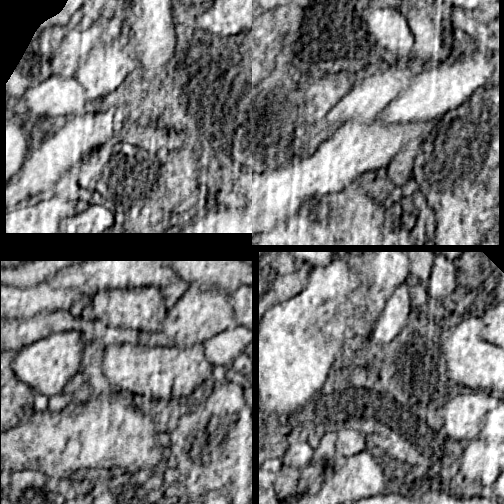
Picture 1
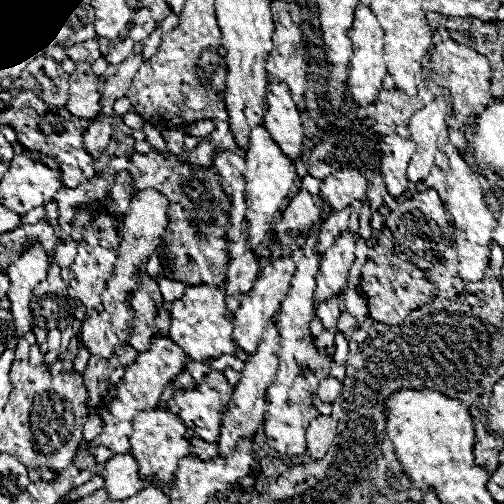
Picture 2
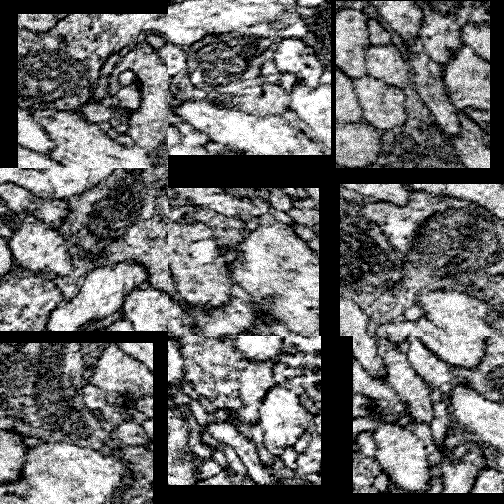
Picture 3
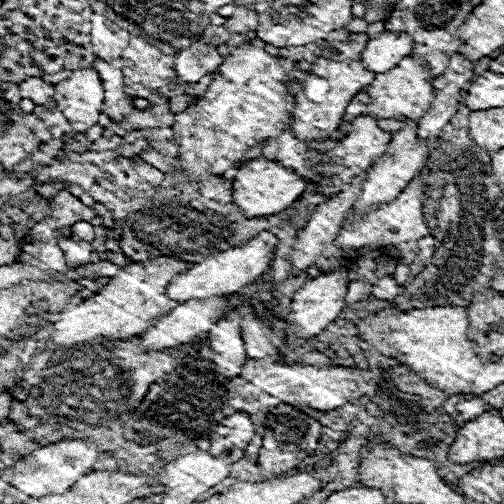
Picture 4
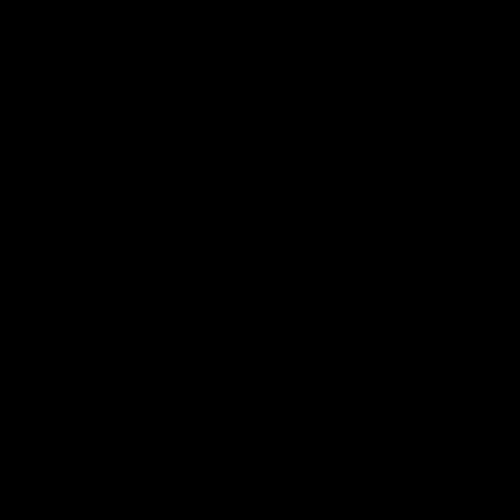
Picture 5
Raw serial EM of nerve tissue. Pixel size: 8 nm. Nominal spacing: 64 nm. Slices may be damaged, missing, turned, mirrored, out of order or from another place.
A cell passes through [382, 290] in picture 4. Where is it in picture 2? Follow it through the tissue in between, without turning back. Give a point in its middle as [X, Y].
[329, 390]

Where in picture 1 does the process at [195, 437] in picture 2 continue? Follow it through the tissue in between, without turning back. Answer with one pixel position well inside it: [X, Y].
[174, 290]

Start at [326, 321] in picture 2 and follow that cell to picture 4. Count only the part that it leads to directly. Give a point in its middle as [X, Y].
[358, 292]

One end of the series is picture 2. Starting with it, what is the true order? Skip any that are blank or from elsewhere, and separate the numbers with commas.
2, 1, 3, 4

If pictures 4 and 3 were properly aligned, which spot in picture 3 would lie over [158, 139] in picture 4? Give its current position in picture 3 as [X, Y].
[202, 451]

